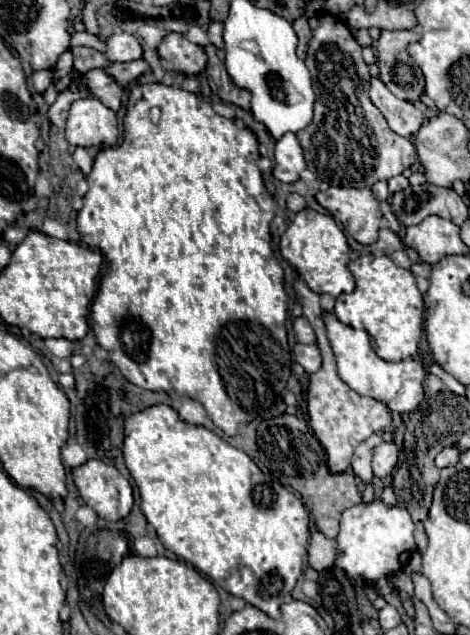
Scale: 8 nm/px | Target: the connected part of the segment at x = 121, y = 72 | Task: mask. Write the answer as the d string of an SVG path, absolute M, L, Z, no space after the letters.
M137 59L137 61L129 61L129 63L109 63L105 67L105 73L109 73L121 87L133 83L139 75L147 73L149 67L143 59Z

